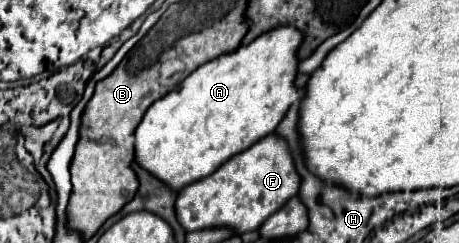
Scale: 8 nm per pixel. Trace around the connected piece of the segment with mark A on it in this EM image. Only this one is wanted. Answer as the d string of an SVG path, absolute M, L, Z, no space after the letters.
M281 26L269 34L261 34L247 46L239 46L231 54L223 54L223 58L215 58L199 66L175 90L159 98L147 110L135 132L137 162L173 190L181 190L183 186L213 174L231 156L247 150L253 146L253 142L259 142L263 136L275 132L277 124L293 104L295 76L299 66L297 50L301 42L303 32L295 30L295 26Z

